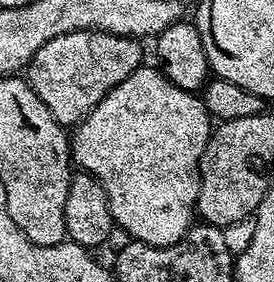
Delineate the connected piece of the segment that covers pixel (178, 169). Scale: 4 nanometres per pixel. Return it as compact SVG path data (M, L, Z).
M142 67L136 69L123 83L114 87L98 105L83 118L80 125L71 133L71 156L73 164L78 170L90 173L95 180L107 191L107 199L111 203L111 215L114 225L118 225L129 232L132 240L142 241L155 247L167 247L179 243L185 232L194 224L197 212L197 196L199 195L199 183L201 182L201 160L205 154L205 148L209 142L209 136L213 134L215 125L209 116L204 100L196 92L179 87L171 83L171 79L165 76L160 68L148 69Z

